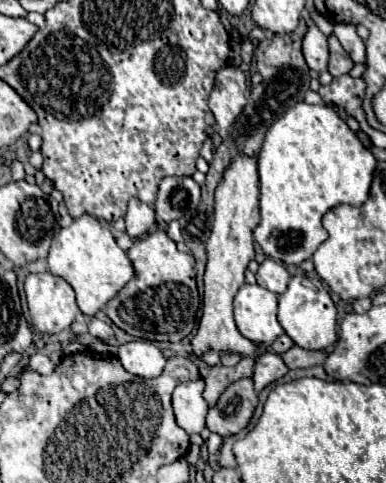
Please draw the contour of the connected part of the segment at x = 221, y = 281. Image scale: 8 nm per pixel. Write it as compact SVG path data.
M233 156L223 172L223 178L215 190L213 206L213 230L207 240L207 268L205 268L205 294L203 294L203 316L199 330L193 338L193 354L203 354L207 350L235 352L241 356L251 356L259 344L247 340L235 326L233 318L233 298L239 286L245 282L243 274L247 264L253 260L253 228L259 224L259 174L257 156Z

